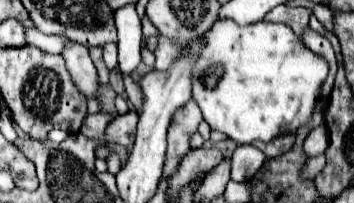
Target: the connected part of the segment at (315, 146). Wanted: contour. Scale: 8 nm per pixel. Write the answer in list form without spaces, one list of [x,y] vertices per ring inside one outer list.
[[[318,126],[314,128],[306,140],[304,140],[304,152],[308,158],[314,158],[318,154],[324,154],[328,146],[328,134],[326,134],[326,126]]]

